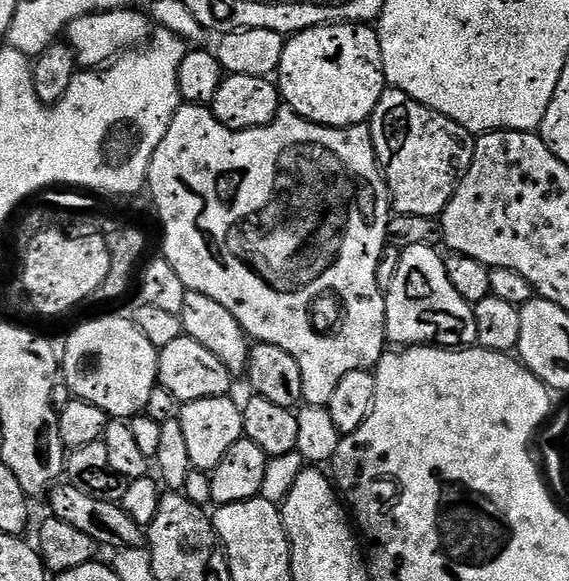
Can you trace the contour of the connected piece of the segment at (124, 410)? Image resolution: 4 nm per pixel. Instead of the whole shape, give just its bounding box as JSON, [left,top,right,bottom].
[60,315,159,421]

